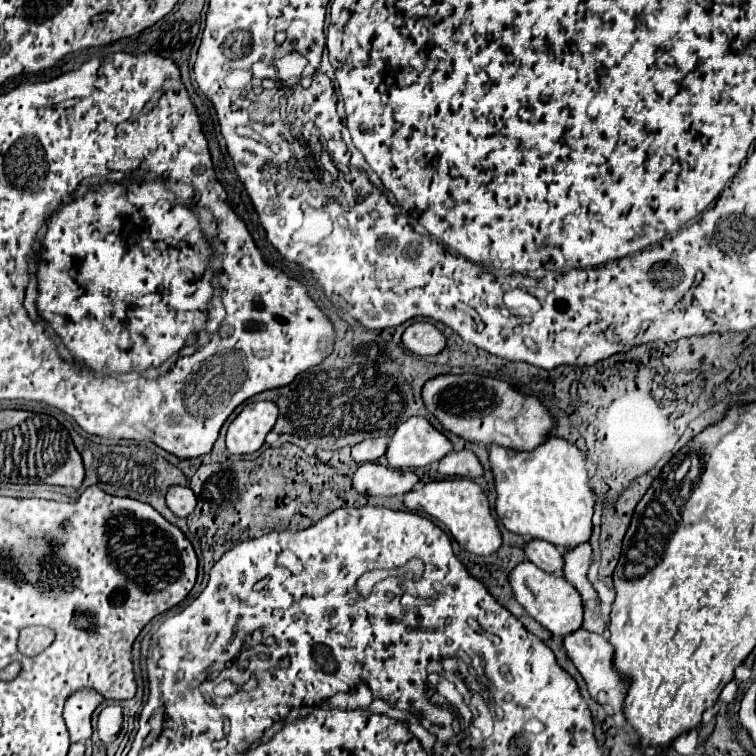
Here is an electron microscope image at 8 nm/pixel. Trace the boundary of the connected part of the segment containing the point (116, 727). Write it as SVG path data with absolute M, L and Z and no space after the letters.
M121 706L103 708L97 720L97 726L99 726L99 738L103 740L103 744L111 744L123 726L123 708Z

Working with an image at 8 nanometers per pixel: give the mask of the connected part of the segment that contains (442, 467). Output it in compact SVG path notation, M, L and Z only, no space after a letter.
M471 450L449 452L443 460L439 460L437 470L445 476L463 476L463 478L479 478L483 474L483 466Z

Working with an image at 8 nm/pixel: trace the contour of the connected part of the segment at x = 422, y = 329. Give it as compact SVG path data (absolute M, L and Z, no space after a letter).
M415 322L403 332L403 344L419 356L431 356L443 352L445 336L431 322Z

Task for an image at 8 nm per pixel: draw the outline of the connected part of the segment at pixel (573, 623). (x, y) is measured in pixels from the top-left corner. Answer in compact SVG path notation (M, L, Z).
M521 562L511 572L509 582L511 582L511 588L513 588L513 594L515 594L517 602L539 624L543 624L549 632L563 638L563 636L581 628L581 624L583 624L583 604L581 604L579 592L575 592L575 588L571 588L571 584L567 584L567 580L563 580L561 574L559 576L557 574L547 574L531 562Z

